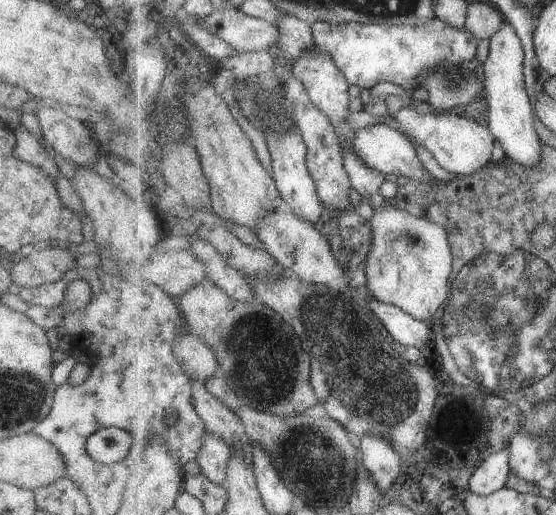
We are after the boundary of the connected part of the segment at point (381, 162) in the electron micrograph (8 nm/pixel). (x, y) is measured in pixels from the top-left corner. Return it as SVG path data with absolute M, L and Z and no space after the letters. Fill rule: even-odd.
M371 124L357 130L353 147L355 147L357 155L363 159L363 163L377 169L377 171L381 171L381 173L396 175L398 178L403 176L409 179L417 179L421 183L433 183L435 185L435 178L431 176L429 169L425 169L423 161L419 159L419 153L415 149L415 145L403 133L395 131L389 125Z

